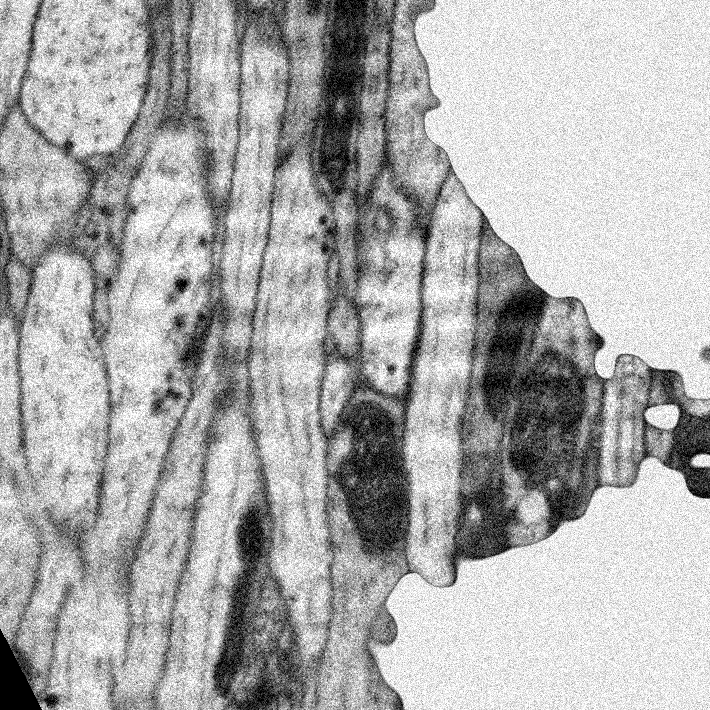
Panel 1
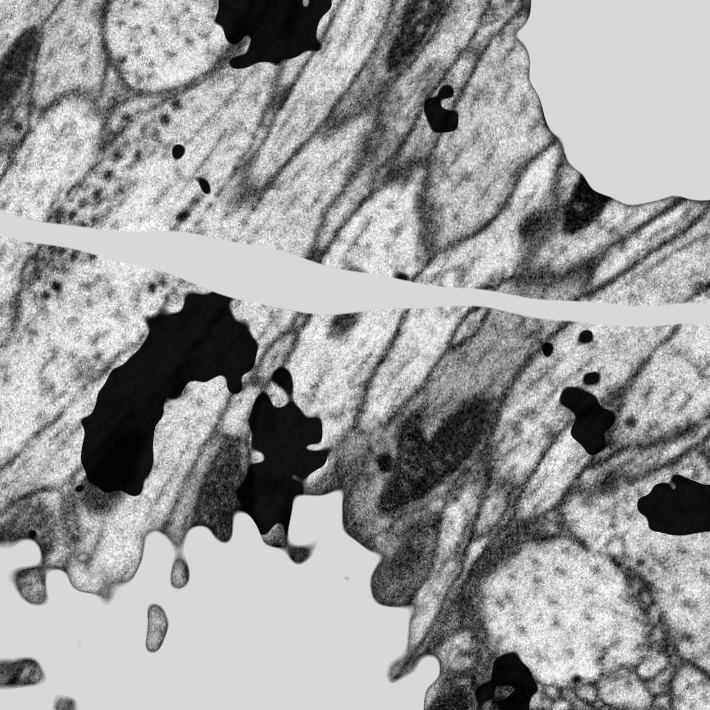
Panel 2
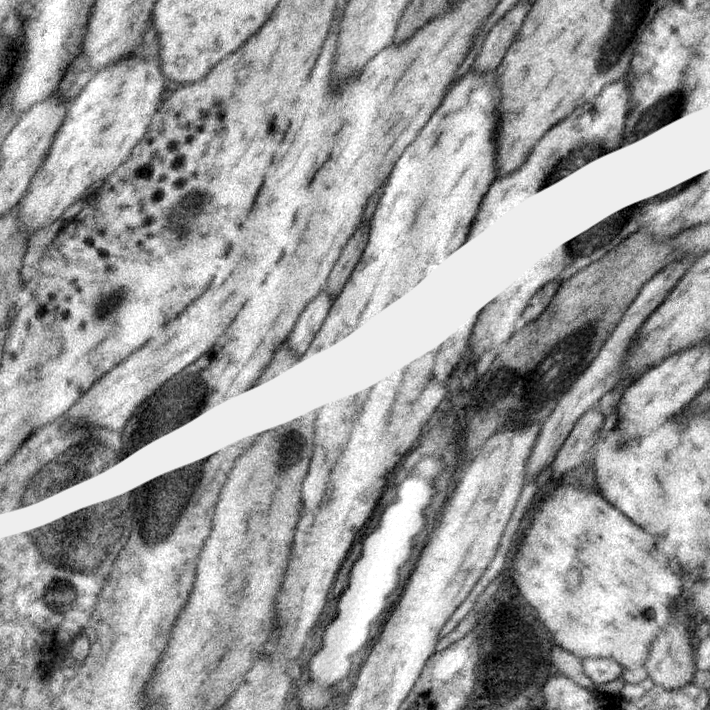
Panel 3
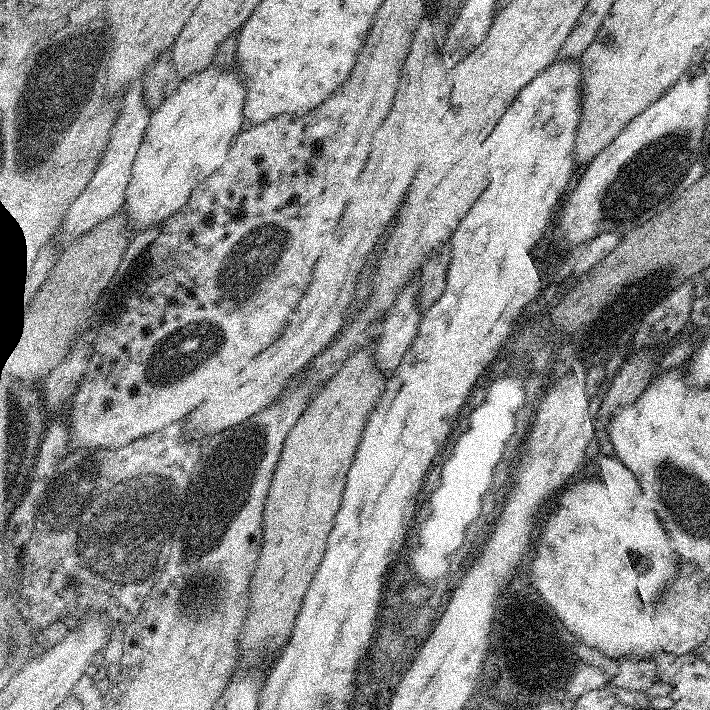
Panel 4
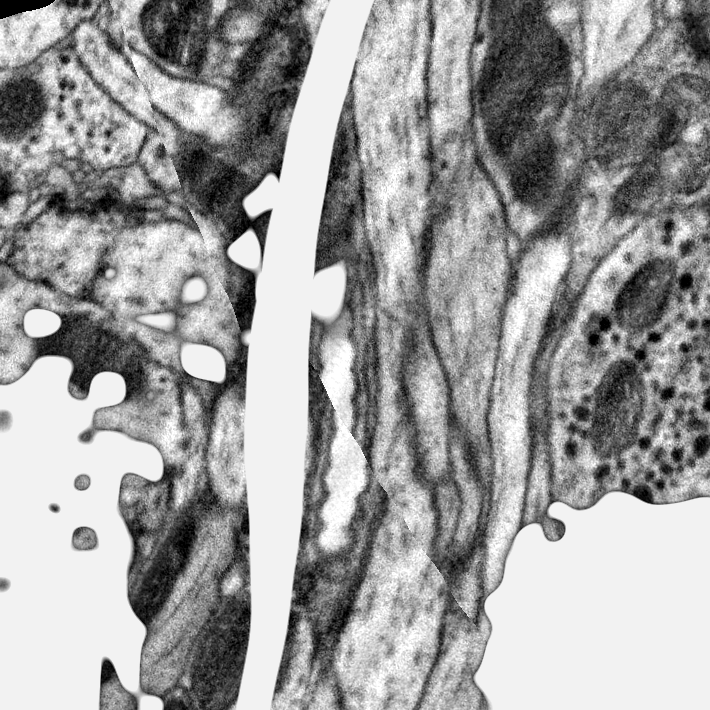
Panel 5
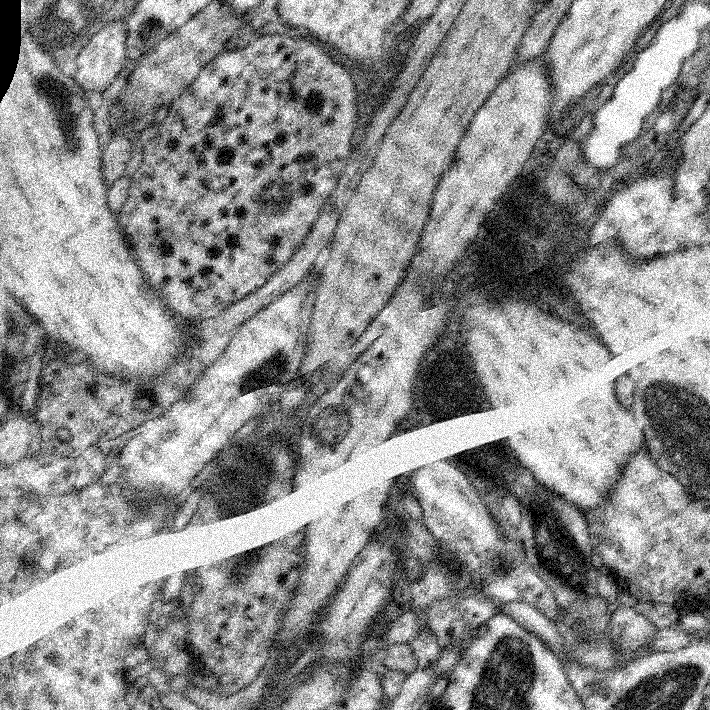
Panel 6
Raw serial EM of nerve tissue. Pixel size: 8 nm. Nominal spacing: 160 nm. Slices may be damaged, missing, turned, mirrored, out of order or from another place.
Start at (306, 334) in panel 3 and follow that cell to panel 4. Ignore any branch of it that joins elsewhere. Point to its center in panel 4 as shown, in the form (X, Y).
(402, 325)

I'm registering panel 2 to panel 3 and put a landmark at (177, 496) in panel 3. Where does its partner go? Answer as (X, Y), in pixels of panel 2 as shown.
(115, 511)

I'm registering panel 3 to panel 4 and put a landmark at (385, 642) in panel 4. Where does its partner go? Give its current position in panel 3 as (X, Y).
(345, 624)

